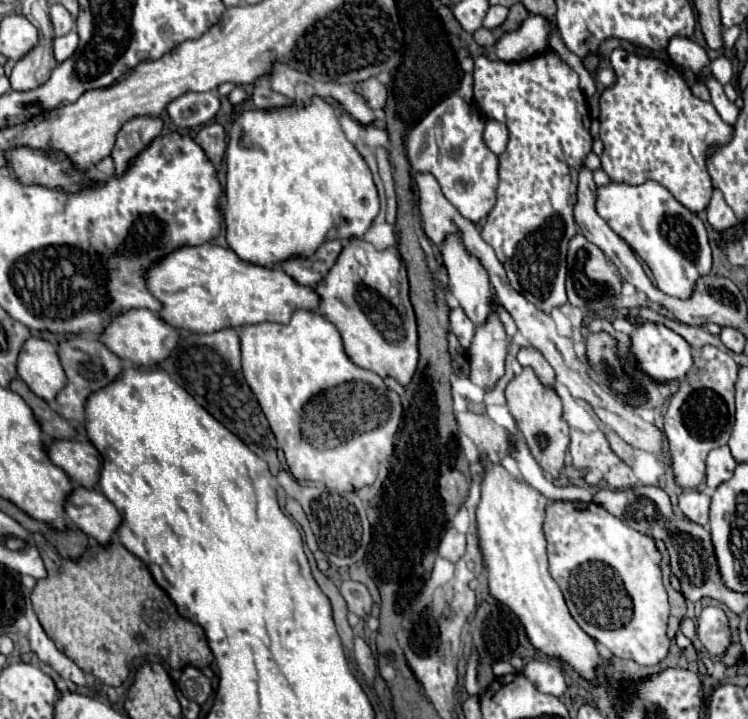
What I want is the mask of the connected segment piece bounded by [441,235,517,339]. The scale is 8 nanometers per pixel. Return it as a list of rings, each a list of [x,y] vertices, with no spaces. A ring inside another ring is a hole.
[[[449,235],[447,241],[441,247],[441,253],[443,253],[443,261],[445,261],[445,267],[447,267],[447,273],[449,273],[449,291],[459,299],[465,315],[475,323],[475,327],[485,325],[487,319],[489,319],[489,315],[497,315],[499,321],[503,323],[503,329],[505,329],[507,337],[513,339],[515,333],[517,333],[517,327],[515,327],[511,315],[505,311],[505,307],[501,307],[499,303],[495,303],[493,289],[489,285],[485,269],[481,267],[481,263],[477,263],[477,259],[473,259],[465,251],[465,247],[461,247],[461,239],[457,235]]]

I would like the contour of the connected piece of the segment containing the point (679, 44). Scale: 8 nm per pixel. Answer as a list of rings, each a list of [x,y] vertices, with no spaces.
[[[687,37],[671,39],[667,45],[667,53],[675,65],[689,69],[693,75],[701,75],[711,63],[707,51]]]

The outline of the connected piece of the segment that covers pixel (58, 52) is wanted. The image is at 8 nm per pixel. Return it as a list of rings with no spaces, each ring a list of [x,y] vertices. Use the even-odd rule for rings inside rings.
[[[71,31],[69,35],[63,35],[63,37],[55,37],[53,55],[55,55],[57,63],[69,59],[73,55],[73,51],[77,49],[77,43],[79,43],[79,37],[77,37],[75,31]]]

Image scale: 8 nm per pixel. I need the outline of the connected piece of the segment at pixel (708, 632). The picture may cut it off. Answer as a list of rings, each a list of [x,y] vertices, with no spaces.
[[[703,607],[701,615],[697,617],[697,637],[711,657],[719,657],[729,647],[729,625],[725,613],[715,607]]]

